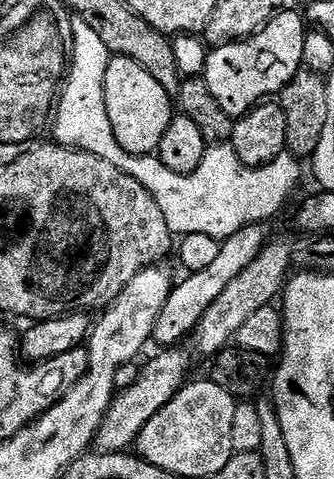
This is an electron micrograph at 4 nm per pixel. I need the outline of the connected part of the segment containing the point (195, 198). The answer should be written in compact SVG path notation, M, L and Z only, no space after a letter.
M72 18L69 36L69 66L57 96L53 112L53 139L62 147L78 147L88 151L109 165L117 165L121 173L129 173L133 181L141 181L149 193L161 205L165 221L172 236L182 237L193 233L205 233L217 241L229 238L241 228L268 222L281 209L285 199L277 193L293 187L294 156L284 152L267 166L244 167L237 153L229 145L208 146L201 165L188 175L173 173L155 155L130 155L117 145L113 137L113 125L105 113L105 69L109 69L112 53L85 21Z

